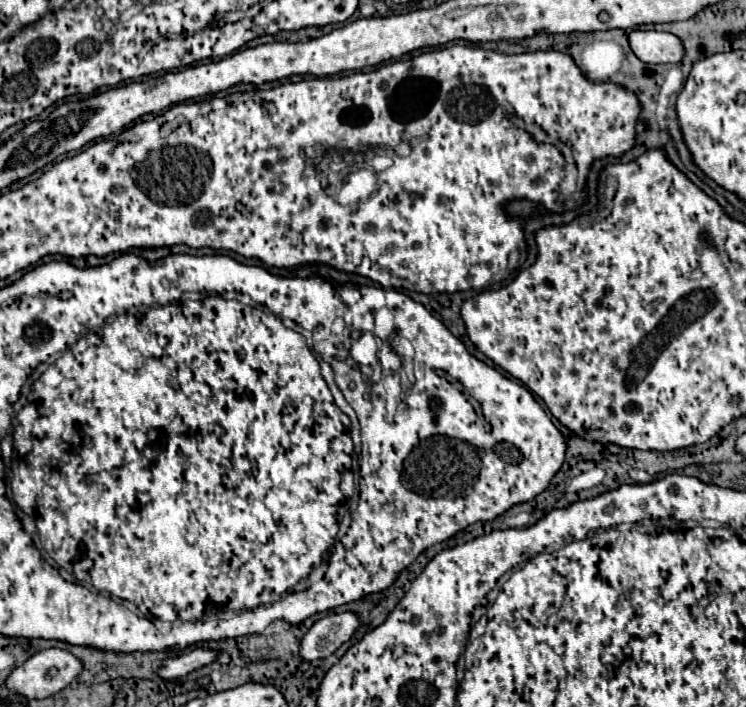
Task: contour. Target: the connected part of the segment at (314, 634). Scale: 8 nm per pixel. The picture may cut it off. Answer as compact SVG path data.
M353 612L327 614L317 620L309 632L301 638L299 656L305 662L331 656L343 642L347 642L359 626L359 618Z

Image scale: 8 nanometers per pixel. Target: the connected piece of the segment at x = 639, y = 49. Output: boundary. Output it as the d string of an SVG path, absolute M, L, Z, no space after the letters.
M633 30L629 32L629 46L645 64L677 64L685 56L681 40L669 32Z

